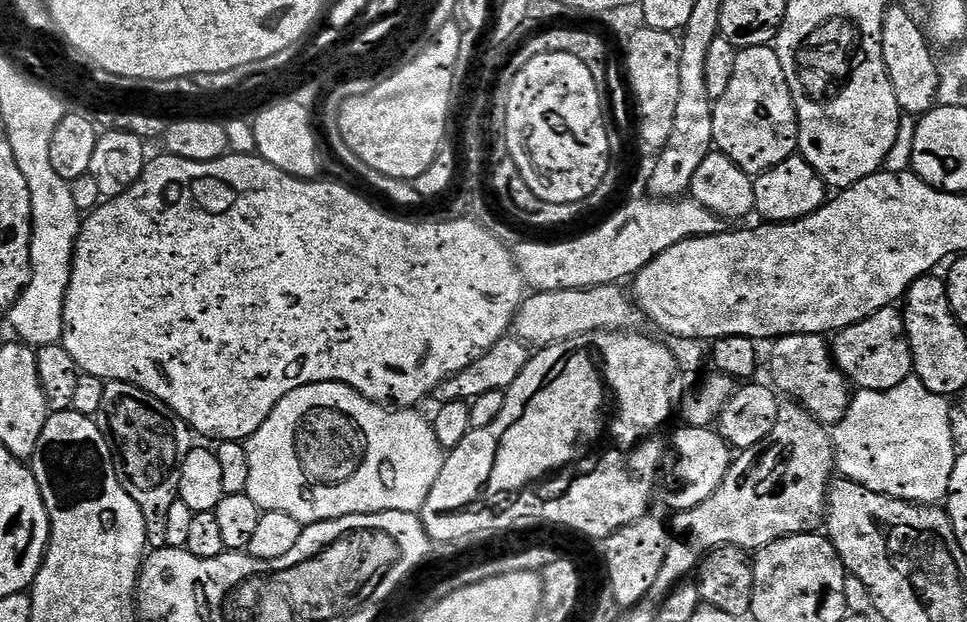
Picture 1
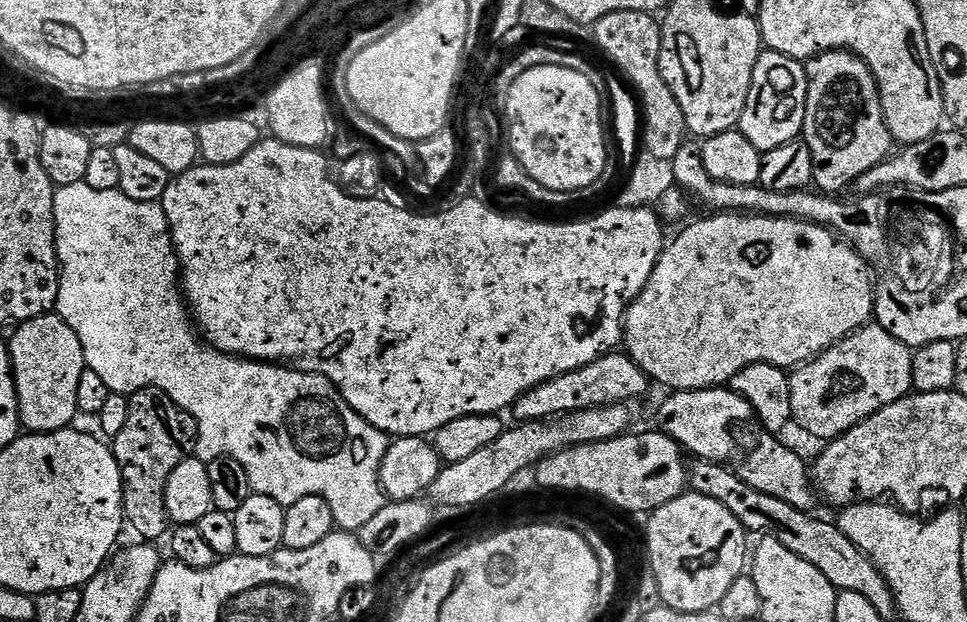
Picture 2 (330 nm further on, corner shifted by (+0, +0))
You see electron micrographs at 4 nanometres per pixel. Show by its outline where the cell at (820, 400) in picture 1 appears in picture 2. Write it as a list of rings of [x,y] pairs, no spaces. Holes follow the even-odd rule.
[[[870,322],[790,375],[793,421],[831,442],[913,391],[913,349]]]

